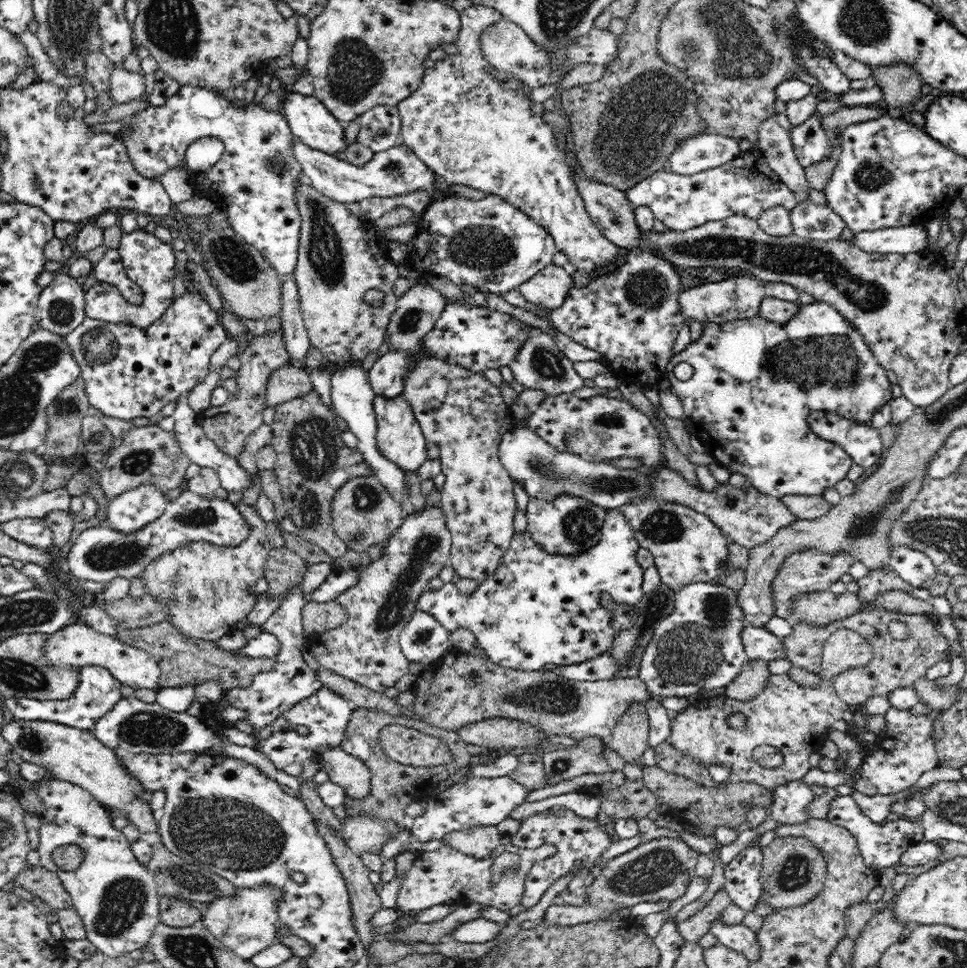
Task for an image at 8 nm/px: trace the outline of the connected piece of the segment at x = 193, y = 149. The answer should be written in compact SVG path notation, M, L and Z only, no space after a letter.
M206 136L188 146L185 152L190 173L206 173L224 155L225 145L214 136Z

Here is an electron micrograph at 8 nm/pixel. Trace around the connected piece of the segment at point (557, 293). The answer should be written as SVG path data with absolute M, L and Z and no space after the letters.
M550 264L520 284L517 291L528 302L542 306L549 312L564 302L568 289L573 285L571 275L570 268Z

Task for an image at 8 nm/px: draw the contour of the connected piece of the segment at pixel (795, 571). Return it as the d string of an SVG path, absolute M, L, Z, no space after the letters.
M806 549L787 556L782 563L782 567L777 570L777 575L772 582L775 616L790 620L790 617L792 617L792 602L794 602L796 596L806 594L806 592L829 591L830 585L848 573L854 562L855 558L846 552L824 554L816 550Z

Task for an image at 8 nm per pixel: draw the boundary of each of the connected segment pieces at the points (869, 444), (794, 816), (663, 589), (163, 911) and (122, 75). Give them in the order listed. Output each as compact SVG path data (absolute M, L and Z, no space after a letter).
M812 411L807 416L807 423L822 440L839 444L853 464L868 468L882 458L884 446L879 430L871 423L858 423L830 411Z
M788 781L772 790L772 804L768 808L768 818L779 824L802 824L810 820L806 806L814 800L814 793L804 781Z
M660 582L655 590L643 594L643 598L638 602L638 618L636 618L634 626L629 630L624 630L624 632L618 632L611 648L612 657L621 667L614 678L637 677L645 648L650 643L650 640L652 640L656 626L674 611L675 594L676 593L663 582Z
M160 896L159 907L160 922L174 928L195 925L203 917L198 908L177 897Z
M116 67L110 74L110 97L117 104L126 104L144 93L146 78L143 72L131 72Z

